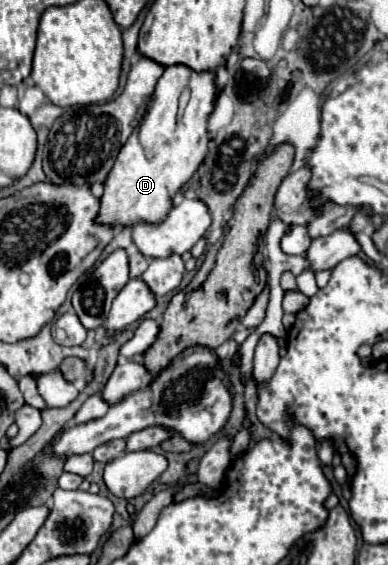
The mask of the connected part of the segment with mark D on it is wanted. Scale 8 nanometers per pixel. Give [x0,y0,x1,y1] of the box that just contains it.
[97,64,215,226]

